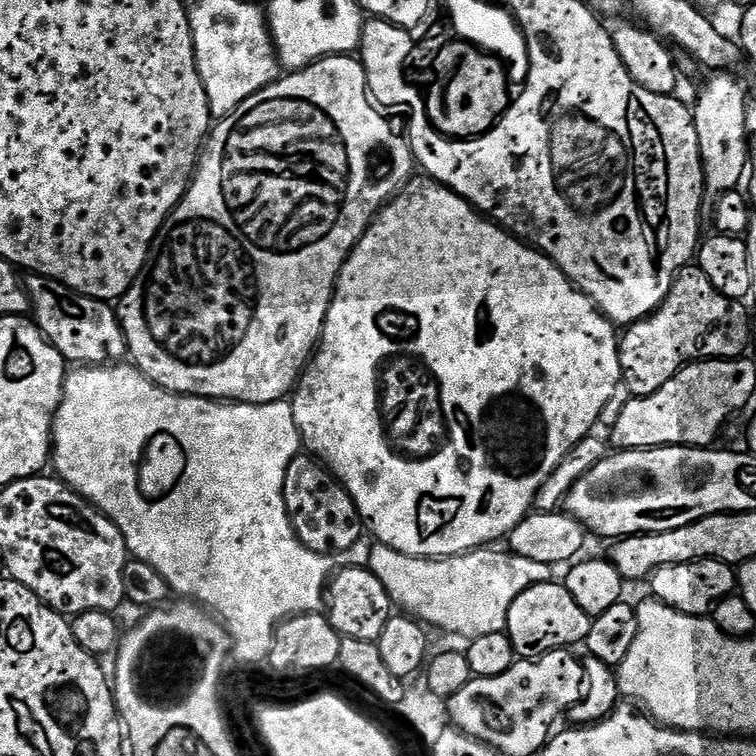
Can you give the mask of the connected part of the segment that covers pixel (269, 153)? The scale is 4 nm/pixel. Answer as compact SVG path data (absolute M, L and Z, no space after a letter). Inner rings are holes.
M355 55L325 56L322 60L315 60L310 67L286 76L273 80L258 94L246 98L242 106L223 117L211 129L188 193L161 226L140 277L118 301L120 328L128 343L131 363L147 380L152 380L168 392L177 392L179 396L202 396L205 400L238 404L269 404L285 399L293 391L320 343L342 266L372 225L376 213L413 179L412 148L401 133L399 136L392 129L391 122L384 117L387 115L370 99L366 70Z

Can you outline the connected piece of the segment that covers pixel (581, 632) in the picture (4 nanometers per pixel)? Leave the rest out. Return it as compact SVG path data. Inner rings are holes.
M549 582L530 586L530 590L522 590L522 594L514 598L506 631L517 657L535 658L559 648L572 650L583 645L590 634L592 621L593 617L588 616L574 598L570 598L570 590L566 590L563 583Z

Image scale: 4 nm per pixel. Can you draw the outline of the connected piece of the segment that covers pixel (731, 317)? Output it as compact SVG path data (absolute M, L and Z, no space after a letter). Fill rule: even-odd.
M689 266L677 272L676 281L659 308L646 319L627 325L619 337L620 374L631 395L649 396L654 394L654 390L662 390L662 386L666 386L674 374L681 372L688 364L695 364L697 360L734 360L743 357L748 348L748 312L744 306L739 300L718 294L699 266Z

